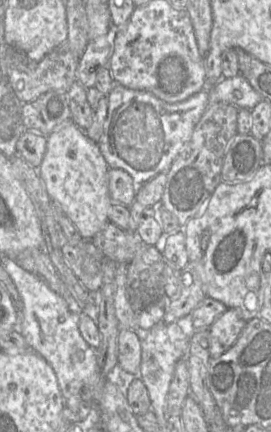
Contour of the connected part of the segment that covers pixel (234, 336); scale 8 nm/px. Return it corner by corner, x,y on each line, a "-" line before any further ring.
227,309
208,329
209,352
211,358
217,358
225,353
237,341
246,322
239,313

